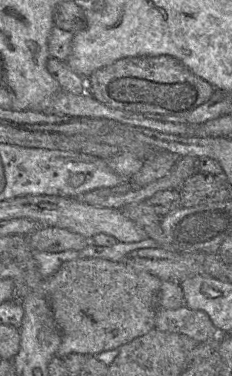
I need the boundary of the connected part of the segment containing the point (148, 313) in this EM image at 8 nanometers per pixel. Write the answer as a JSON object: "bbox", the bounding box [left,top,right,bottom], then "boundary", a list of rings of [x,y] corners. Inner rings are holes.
{"bbox":[43,258,161,356],"boundary":[[[77,258],[67,261],[50,277],[43,279],[43,289],[48,295],[55,321],[60,329],[61,343],[56,356],[71,353],[95,356],[119,347],[147,334],[154,328],[158,308],[161,280],[147,271],[124,262],[99,258]]]}

